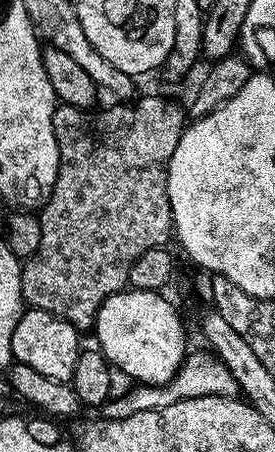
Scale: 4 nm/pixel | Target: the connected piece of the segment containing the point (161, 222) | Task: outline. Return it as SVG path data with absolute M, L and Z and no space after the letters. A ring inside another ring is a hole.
M140 95L134 102L112 103L112 108L107 108L104 112L59 104L53 114L53 130L59 147L59 173L51 196L47 203L42 205L41 211L38 213L41 222L41 246L37 250L37 254L33 254L30 260L22 265L21 294L23 295L23 303L27 308L49 310L49 314L57 314L65 322L69 322L73 327L80 330L94 329L97 312L101 310L105 298L124 291L128 287L127 279L133 262L137 262L137 258L141 258L141 254L145 254L145 250L164 247L168 243L166 240L170 241L173 236L171 203L167 193L167 171L171 165L173 154L177 150L177 142L183 136L185 127L183 112L185 116L185 108L184 105L182 108L181 105L174 104L173 101L166 100L163 96L142 96Z

